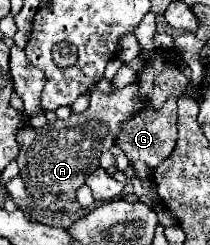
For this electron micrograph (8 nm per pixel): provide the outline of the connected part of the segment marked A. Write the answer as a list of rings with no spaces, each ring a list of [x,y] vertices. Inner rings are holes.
[[[168,66],[166,70],[160,72],[160,78],[156,78],[146,98],[140,94],[138,84],[140,82],[134,80],[112,94],[92,90],[90,104],[82,114],[70,114],[68,120],[58,118],[56,122],[48,122],[44,128],[36,130],[32,126],[26,126],[16,134],[16,140],[20,142],[22,148],[20,168],[26,174],[24,166],[28,164],[28,194],[32,198],[42,198],[46,194],[76,192],[84,184],[86,176],[100,166],[100,156],[116,144],[120,126],[126,122],[126,118],[132,118],[142,108],[160,108],[172,96],[180,98],[188,88],[190,80],[182,74],[180,68]]]

